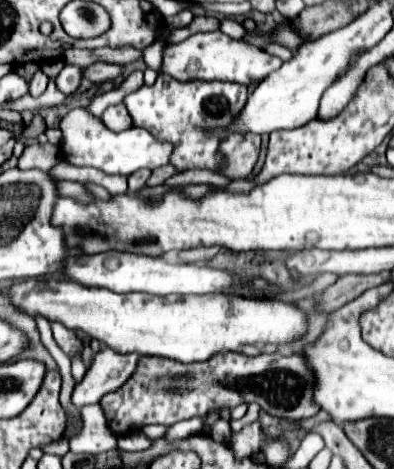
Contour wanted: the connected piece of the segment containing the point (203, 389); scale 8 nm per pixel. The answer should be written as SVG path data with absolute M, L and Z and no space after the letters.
M222 351L222 355L214 355L202 363L178 363L174 359L142 355L134 375L120 389L104 395L100 405L108 429L120 437L140 431L144 425L160 423L170 427L184 419L202 417L212 409L242 403L258 403L262 411L274 417L306 419L320 411L312 403L312 389L314 377L302 355L284 357L280 353L262 353L248 357L236 351Z

